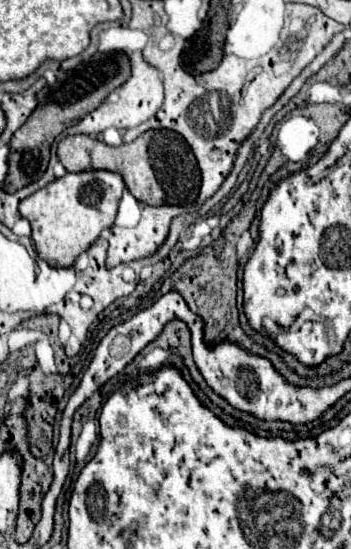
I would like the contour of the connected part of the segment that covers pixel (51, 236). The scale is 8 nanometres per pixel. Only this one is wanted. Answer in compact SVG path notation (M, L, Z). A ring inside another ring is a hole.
M112 171L66 173L38 189L20 203L20 215L32 225L32 241L40 259L52 267L68 267L74 259L100 237L102 229L116 219L118 201L126 189L122 177Z

